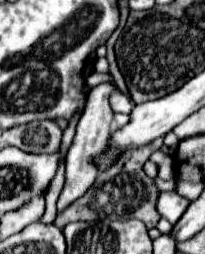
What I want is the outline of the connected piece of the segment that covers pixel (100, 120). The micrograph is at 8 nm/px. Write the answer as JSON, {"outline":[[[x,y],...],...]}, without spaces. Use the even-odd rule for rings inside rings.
{"outline":[[[102,82],[88,92],[88,102],[84,108],[84,114],[78,120],[76,136],[74,136],[74,142],[72,142],[68,156],[66,156],[66,184],[64,184],[62,194],[58,198],[58,210],[64,210],[68,204],[72,204],[76,198],[80,198],[92,186],[92,182],[96,178],[96,168],[92,166],[92,156],[104,152],[104,148],[110,146],[108,140],[110,140],[110,132],[112,132],[110,126],[112,126],[114,112],[108,104],[108,96],[114,90],[120,90],[114,82]]]}

